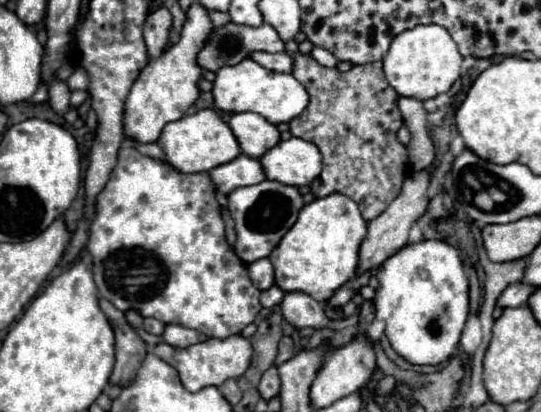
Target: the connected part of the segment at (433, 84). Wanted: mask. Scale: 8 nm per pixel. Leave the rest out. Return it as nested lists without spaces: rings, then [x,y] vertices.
[[[435,24],[415,26],[411,30],[401,32],[383,58],[383,70],[389,86],[397,90],[401,96],[411,96],[417,100],[435,98],[441,92],[447,92],[453,82],[461,76],[461,60],[463,56],[457,50],[451,34]]]

